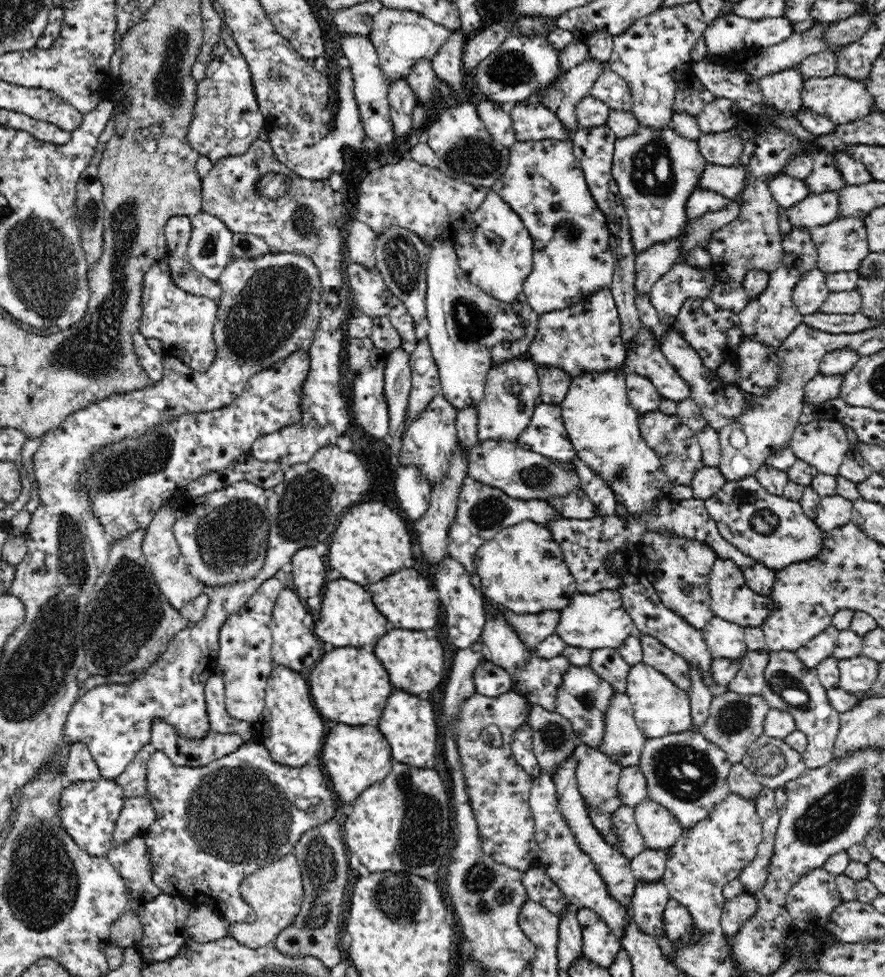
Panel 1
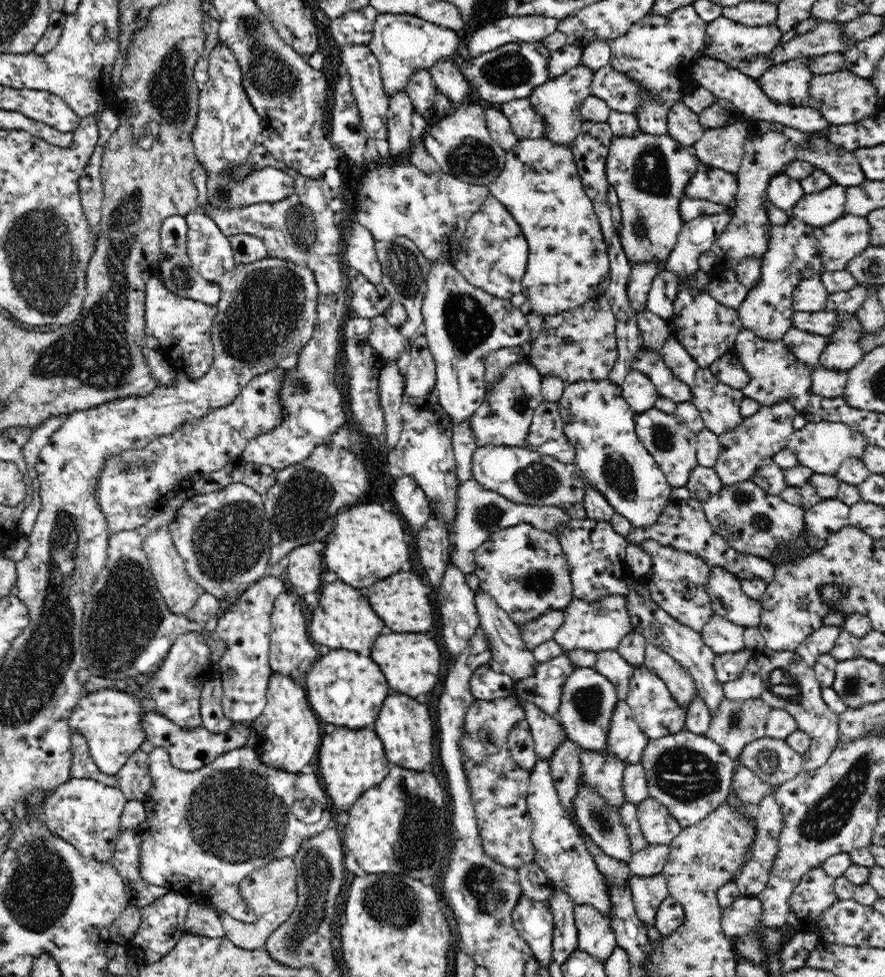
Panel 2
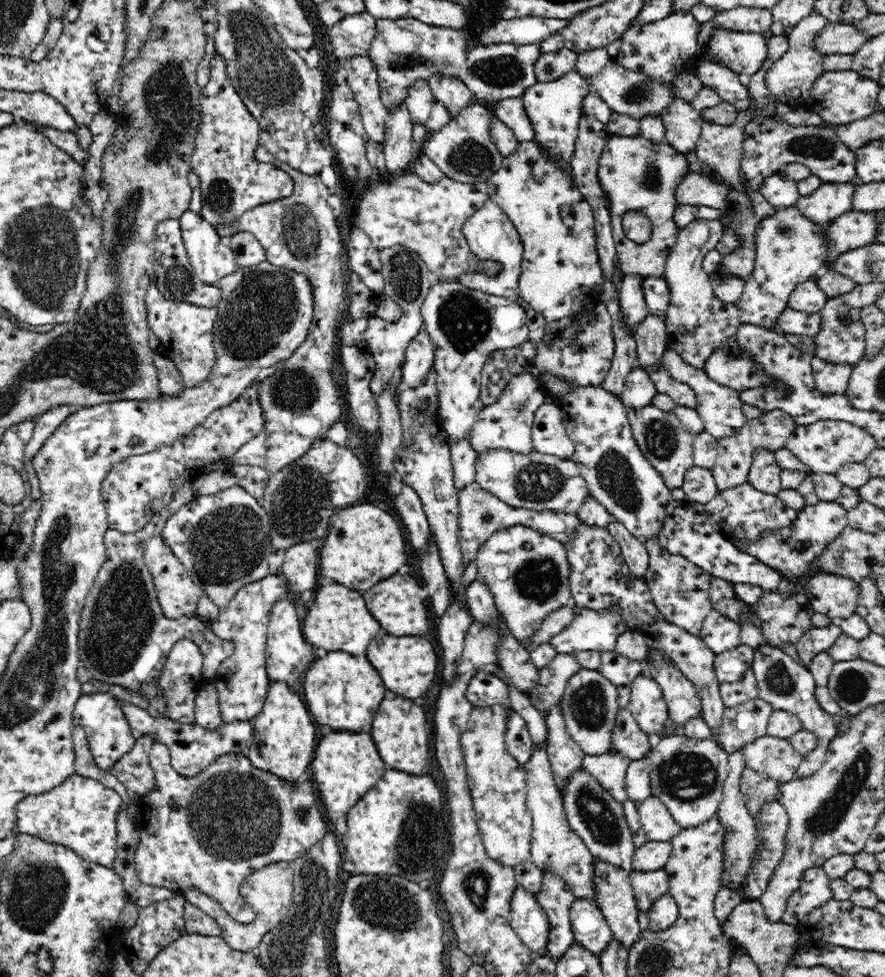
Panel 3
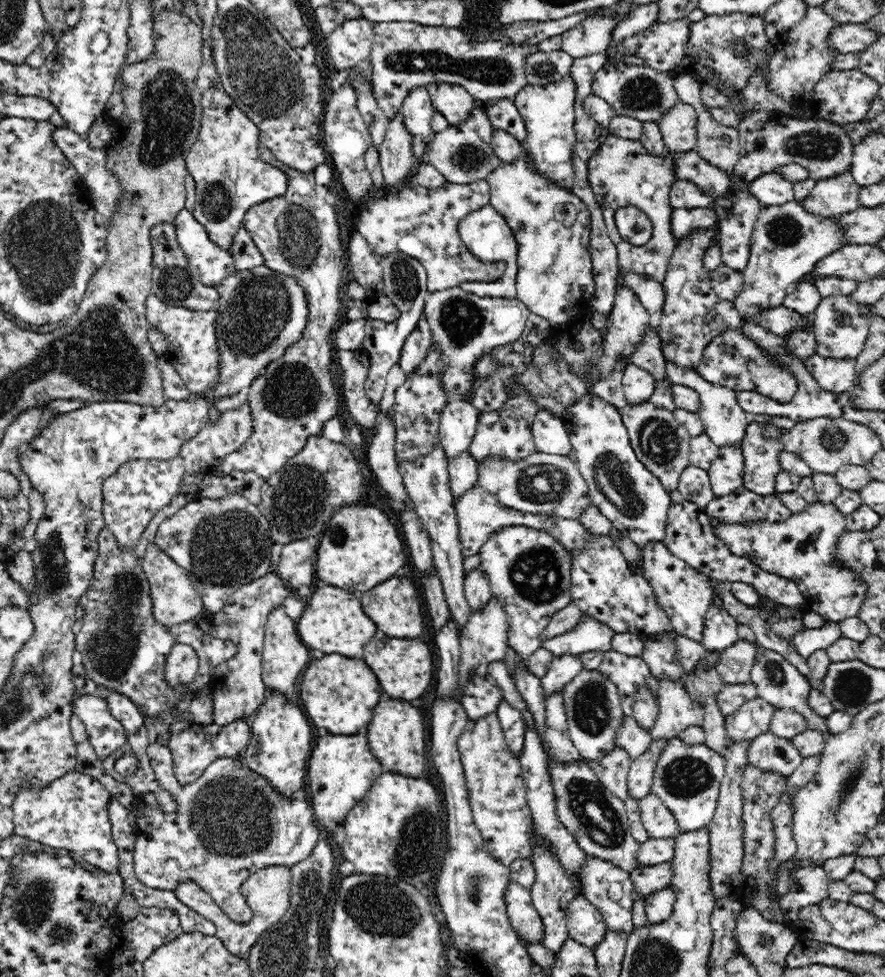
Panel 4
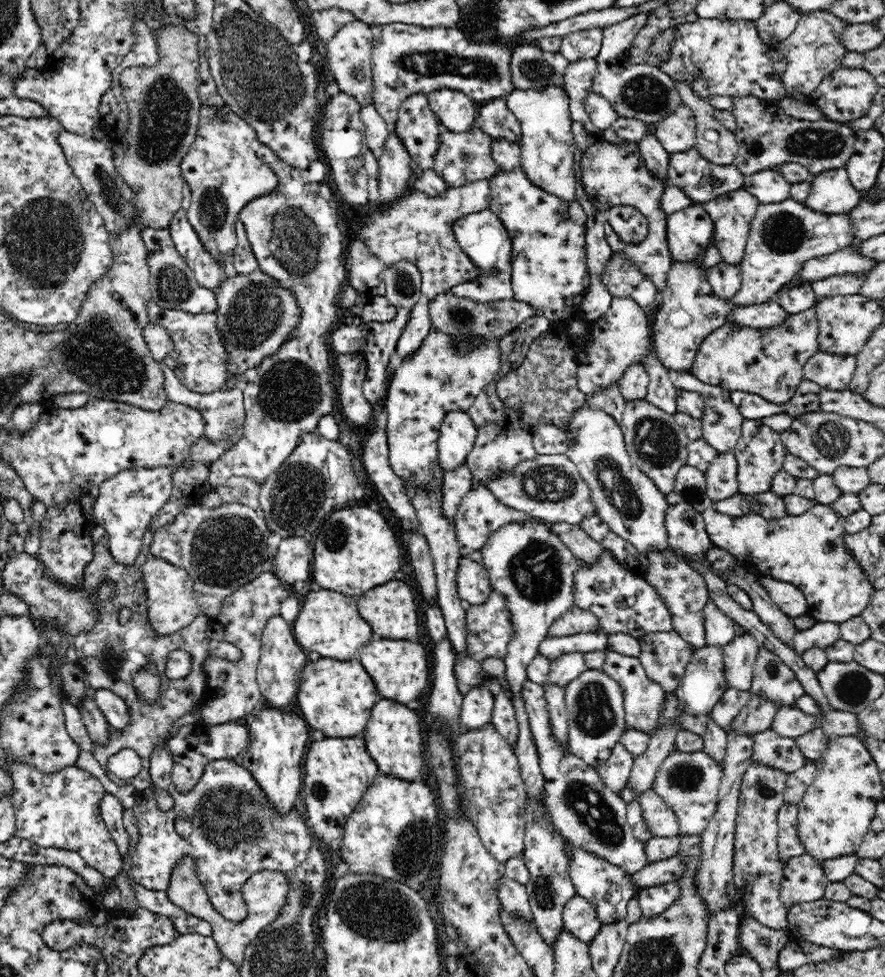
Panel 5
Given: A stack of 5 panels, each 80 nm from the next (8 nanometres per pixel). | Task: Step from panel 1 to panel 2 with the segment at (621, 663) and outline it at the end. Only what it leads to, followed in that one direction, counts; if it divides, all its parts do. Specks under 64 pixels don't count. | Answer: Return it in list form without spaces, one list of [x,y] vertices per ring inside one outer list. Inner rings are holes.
[[[617,650],[596,652],[594,668],[616,687],[618,700],[627,700],[630,676],[636,667],[622,658]]]

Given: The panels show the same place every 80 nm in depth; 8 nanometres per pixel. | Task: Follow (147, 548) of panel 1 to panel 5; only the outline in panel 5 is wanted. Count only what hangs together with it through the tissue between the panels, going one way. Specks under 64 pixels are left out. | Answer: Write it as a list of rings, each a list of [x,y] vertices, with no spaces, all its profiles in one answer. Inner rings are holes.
[[[148,554],[141,571],[146,588],[148,622],[157,636],[166,636],[180,631],[201,614],[197,594],[194,591],[194,582],[190,579],[187,570]]]

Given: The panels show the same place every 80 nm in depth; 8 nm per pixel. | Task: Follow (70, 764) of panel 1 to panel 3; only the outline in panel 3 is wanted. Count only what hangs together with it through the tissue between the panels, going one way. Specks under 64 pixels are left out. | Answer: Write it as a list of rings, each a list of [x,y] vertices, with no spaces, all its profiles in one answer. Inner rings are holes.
[[[80,726],[73,728],[73,743],[75,772],[78,773],[78,775],[98,780],[98,782],[101,782],[106,788],[115,790],[121,796],[124,806],[135,803],[134,800],[128,798],[128,791],[126,791],[124,784],[122,784],[116,776],[110,774],[108,771],[104,771],[104,769],[101,769],[100,766],[96,764],[89,749],[86,733]]]

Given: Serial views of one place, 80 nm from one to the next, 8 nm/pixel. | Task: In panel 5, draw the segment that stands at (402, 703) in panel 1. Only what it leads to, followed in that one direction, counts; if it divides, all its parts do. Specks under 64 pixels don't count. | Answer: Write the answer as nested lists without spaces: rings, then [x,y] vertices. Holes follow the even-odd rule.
[[[380,700],[370,714],[366,732],[363,734],[370,756],[376,761],[382,775],[390,775],[402,780],[418,781],[424,768],[422,758],[422,724],[414,709],[394,700]]]

